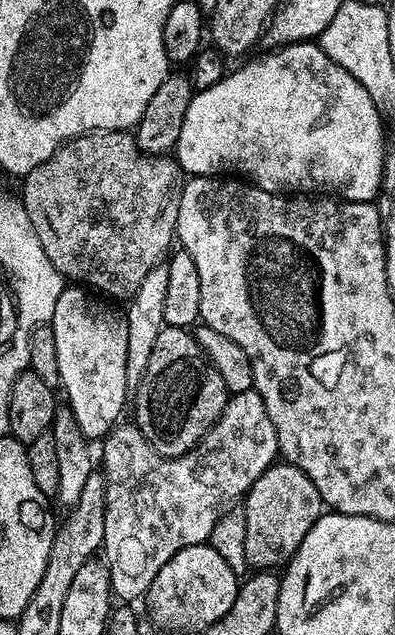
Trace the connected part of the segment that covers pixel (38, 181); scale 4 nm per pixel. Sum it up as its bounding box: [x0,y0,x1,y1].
[21,131,185,299]

